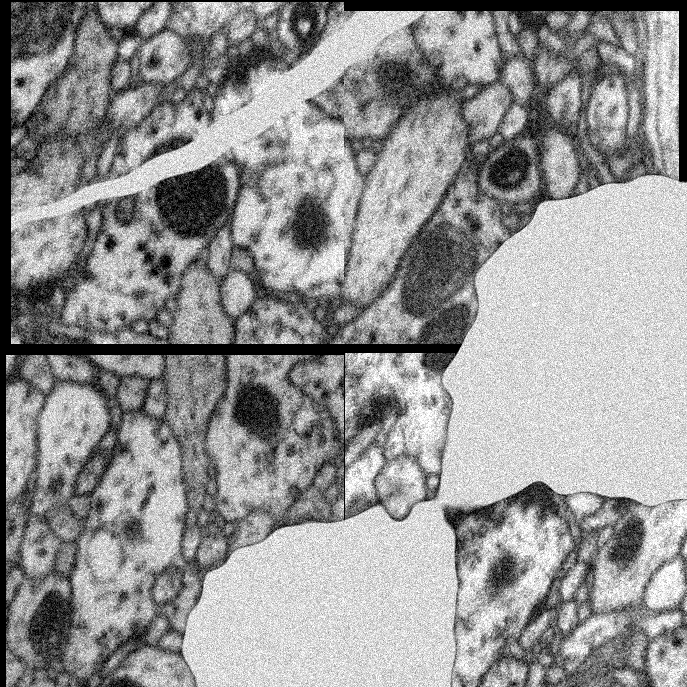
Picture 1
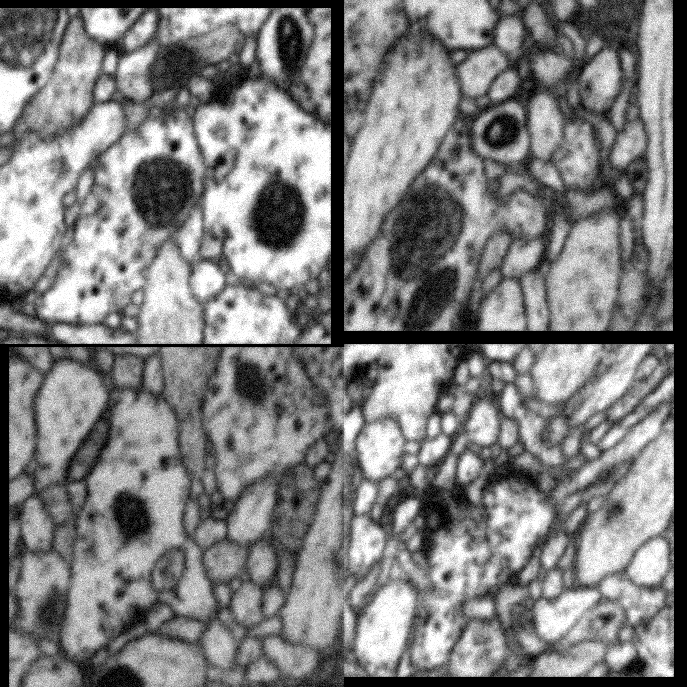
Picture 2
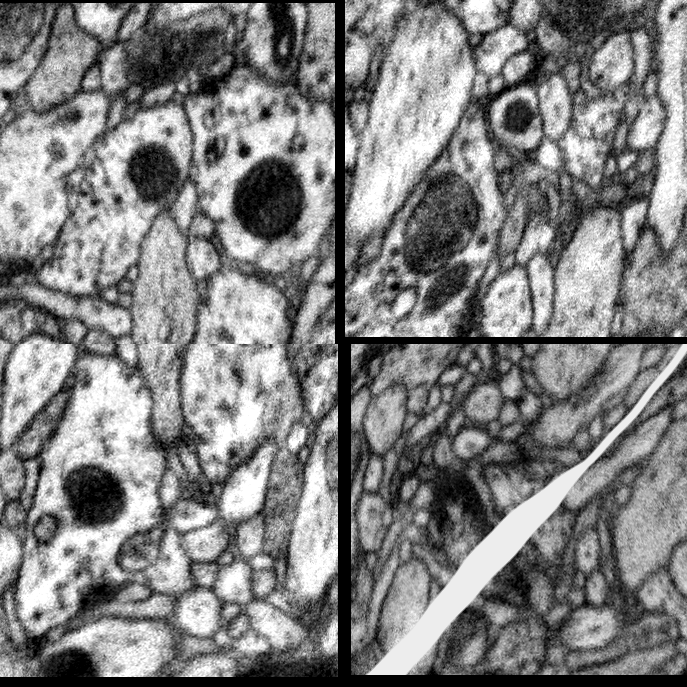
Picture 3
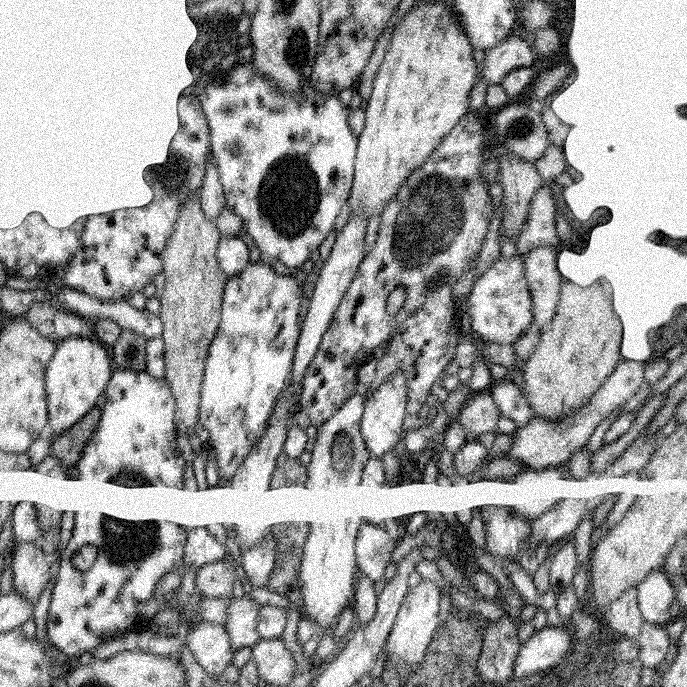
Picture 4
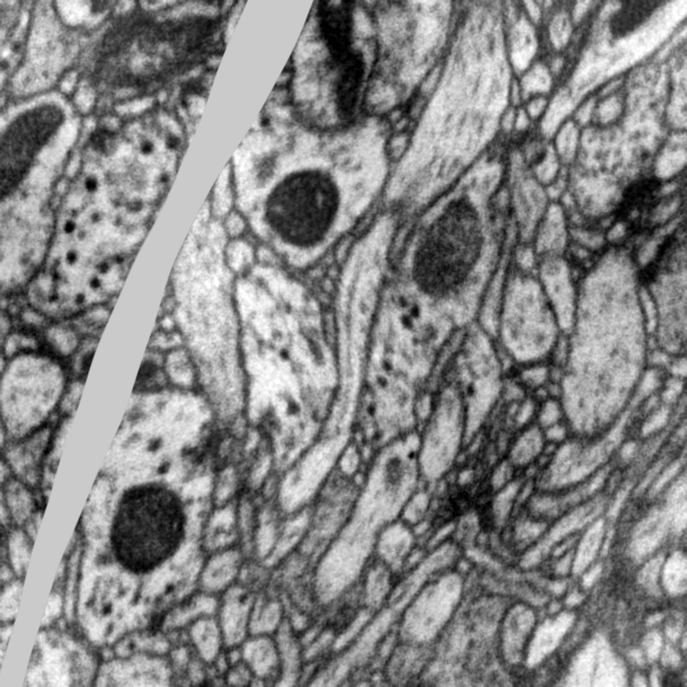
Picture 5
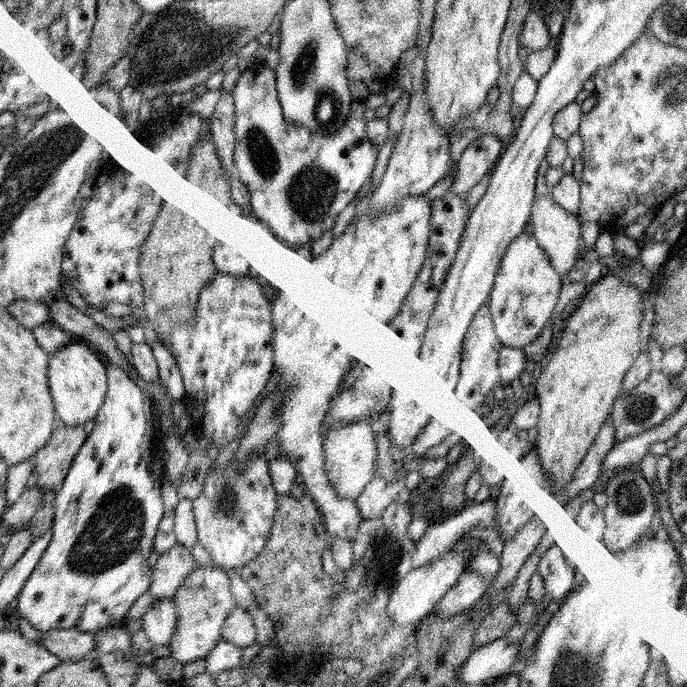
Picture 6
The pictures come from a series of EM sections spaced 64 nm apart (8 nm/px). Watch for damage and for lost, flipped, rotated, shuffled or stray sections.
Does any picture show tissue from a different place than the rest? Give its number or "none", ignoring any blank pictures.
none

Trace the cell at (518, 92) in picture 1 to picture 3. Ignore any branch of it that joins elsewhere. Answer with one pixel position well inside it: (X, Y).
(528, 9)

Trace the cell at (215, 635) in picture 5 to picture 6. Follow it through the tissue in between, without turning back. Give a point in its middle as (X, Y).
(159, 620)

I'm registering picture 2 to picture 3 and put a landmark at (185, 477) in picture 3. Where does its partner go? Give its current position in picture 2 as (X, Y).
(206, 491)

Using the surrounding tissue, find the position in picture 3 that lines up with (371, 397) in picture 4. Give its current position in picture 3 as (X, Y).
(377, 391)

